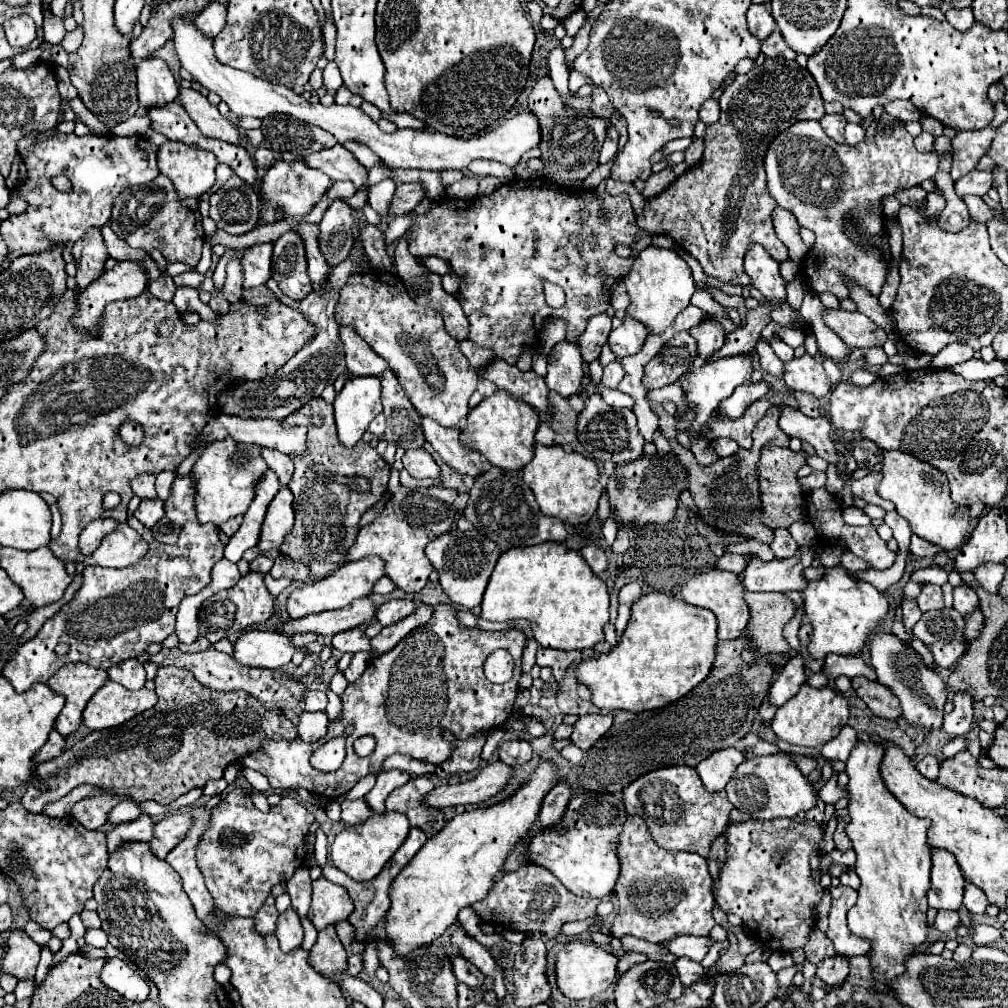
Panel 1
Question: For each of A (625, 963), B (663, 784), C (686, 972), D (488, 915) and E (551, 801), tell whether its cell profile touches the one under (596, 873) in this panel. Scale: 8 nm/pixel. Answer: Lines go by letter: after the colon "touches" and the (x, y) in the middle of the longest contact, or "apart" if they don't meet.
A: apart
B: touches (624, 805)
C: apart
D: touches (562, 883)
E: touches (562, 814)

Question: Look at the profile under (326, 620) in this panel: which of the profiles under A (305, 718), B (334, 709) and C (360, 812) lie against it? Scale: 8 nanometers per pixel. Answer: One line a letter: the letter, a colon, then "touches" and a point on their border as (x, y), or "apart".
A: apart
B: apart
C: apart

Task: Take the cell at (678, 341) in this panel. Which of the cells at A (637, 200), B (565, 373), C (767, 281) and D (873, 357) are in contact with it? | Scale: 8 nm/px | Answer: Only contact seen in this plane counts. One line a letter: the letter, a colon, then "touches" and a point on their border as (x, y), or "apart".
A: apart
B: apart
C: apart
D: apart

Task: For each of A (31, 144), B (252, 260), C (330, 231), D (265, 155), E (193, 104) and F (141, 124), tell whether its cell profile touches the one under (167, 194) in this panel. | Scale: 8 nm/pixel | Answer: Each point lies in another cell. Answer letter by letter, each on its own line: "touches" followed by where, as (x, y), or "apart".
A: touches (125, 190)
B: apart
C: apart
D: apart
E: apart
F: apart

